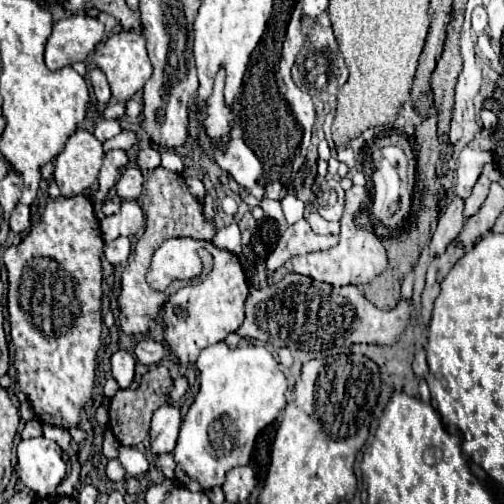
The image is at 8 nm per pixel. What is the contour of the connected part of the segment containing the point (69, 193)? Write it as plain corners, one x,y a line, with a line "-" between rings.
78,129
54,163
54,181
62,197
74,197
90,189
98,179
102,157
102,143
86,129

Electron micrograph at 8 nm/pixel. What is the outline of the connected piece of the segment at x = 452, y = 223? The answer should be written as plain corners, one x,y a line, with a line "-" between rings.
454,197
452,203
448,205
448,209
444,211
444,215
438,219
438,227
432,235
432,241
430,241
430,255
436,257
440,253
444,253
446,245
458,237
460,229
464,227
464,217
462,217
462,211
464,211
464,199
460,197

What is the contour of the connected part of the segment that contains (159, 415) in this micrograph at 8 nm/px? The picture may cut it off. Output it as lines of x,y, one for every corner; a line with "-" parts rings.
168,403
154,411
152,429
150,429
152,453
170,453
174,449
180,423
182,423
180,407
176,407
176,405

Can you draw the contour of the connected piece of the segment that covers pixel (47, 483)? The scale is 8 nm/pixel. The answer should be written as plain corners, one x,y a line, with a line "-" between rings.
36,437
18,443
18,477
40,497
52,497
58,483
66,477
62,449
46,439

